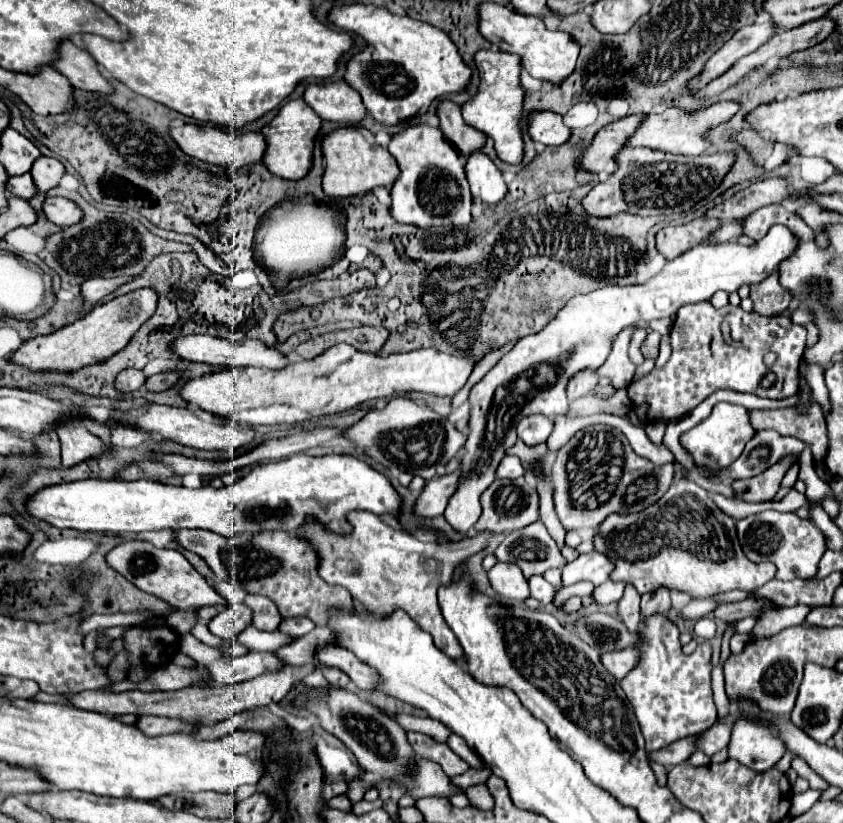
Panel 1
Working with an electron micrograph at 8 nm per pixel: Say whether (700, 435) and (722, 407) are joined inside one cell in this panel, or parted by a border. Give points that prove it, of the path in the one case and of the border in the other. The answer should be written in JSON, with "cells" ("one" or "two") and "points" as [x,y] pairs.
{"cells":"one","points":[[713,422]]}

